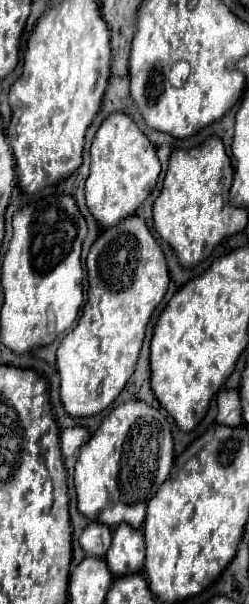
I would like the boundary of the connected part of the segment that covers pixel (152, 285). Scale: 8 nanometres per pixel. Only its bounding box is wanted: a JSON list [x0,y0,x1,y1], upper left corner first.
[56,216,170,418]

